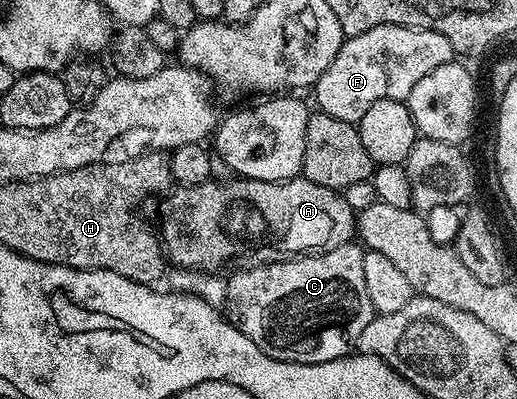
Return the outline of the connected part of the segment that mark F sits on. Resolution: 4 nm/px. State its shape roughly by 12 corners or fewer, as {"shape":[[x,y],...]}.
{"shape":[[380,25],[346,37],[312,86],[357,125],[379,99],[454,60],[439,31]]}

